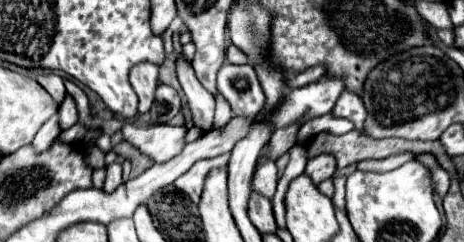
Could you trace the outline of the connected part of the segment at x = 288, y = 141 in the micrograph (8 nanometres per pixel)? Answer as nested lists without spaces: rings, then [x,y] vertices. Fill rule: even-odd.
[[[290,126],[290,128],[280,128],[280,130],[276,130],[276,132],[272,134],[272,138],[270,138],[270,150],[268,150],[264,156],[276,160],[282,152],[288,152],[288,150],[298,142],[296,132],[298,132],[298,126]]]

